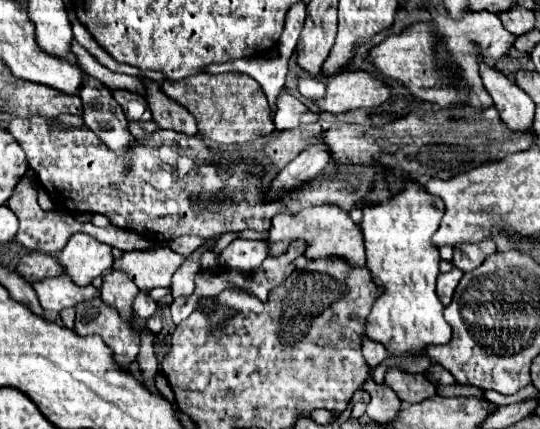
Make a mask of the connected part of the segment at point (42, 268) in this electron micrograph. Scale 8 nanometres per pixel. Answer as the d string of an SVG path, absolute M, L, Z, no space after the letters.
M30 252L22 256L16 266L16 274L20 274L30 284L50 278L50 276L60 276L62 272L64 270L60 270L60 264L56 264L52 256L40 254L40 252Z

